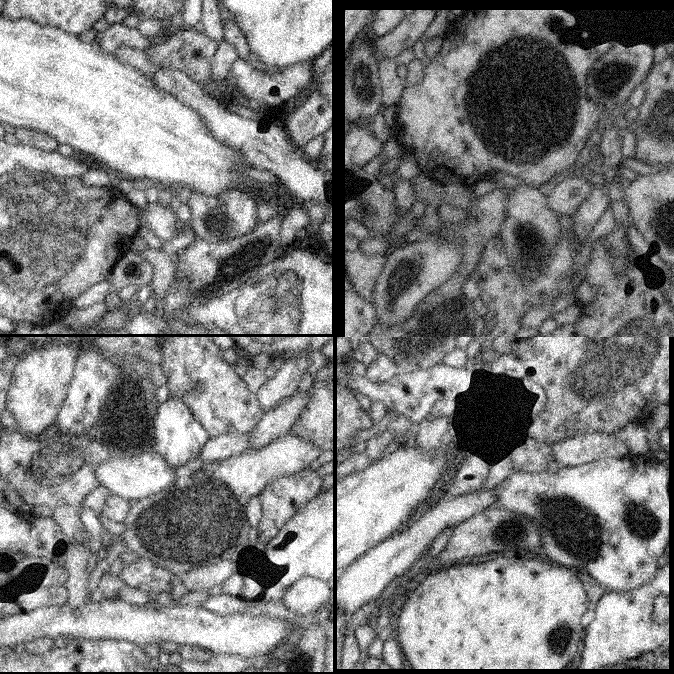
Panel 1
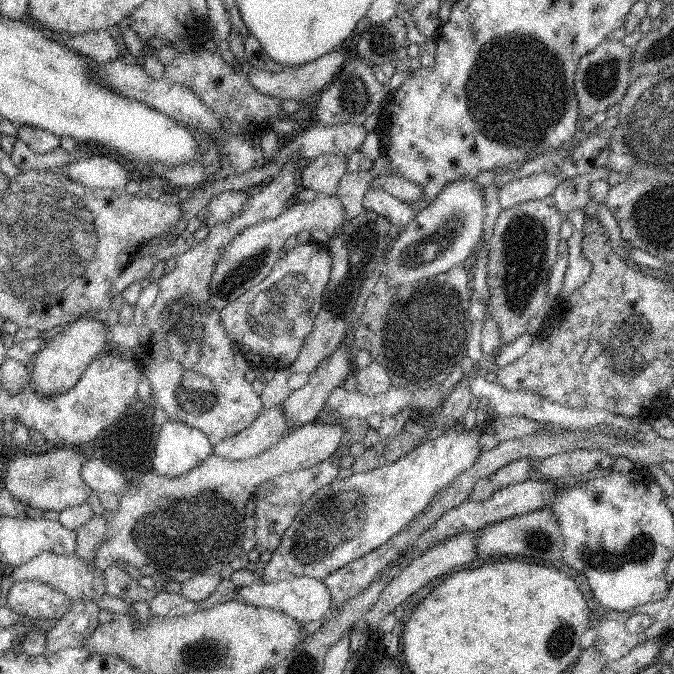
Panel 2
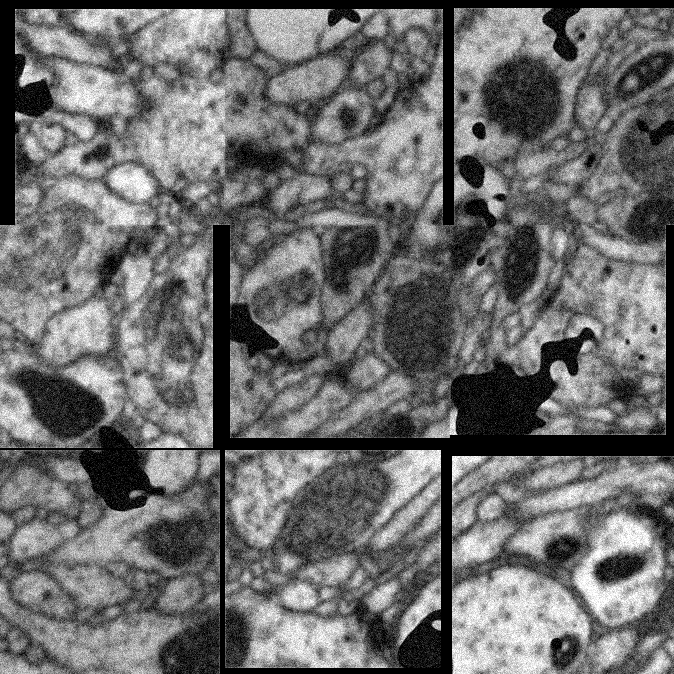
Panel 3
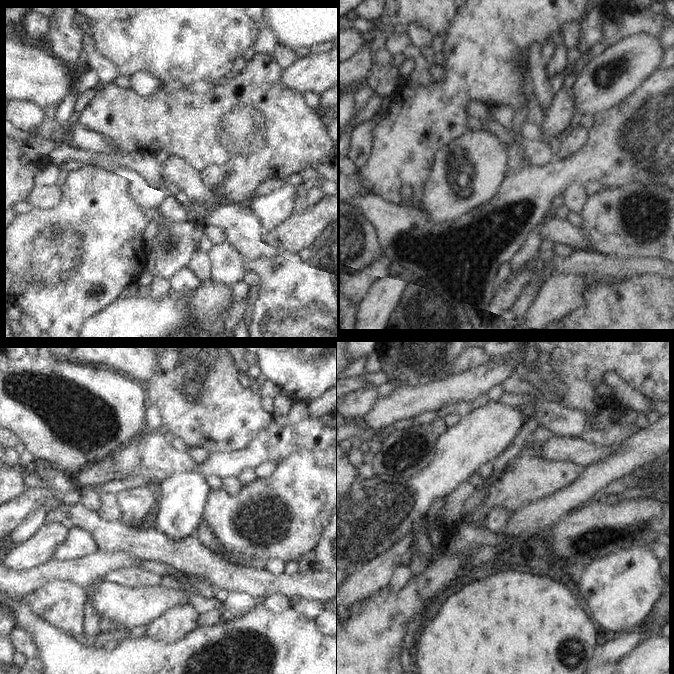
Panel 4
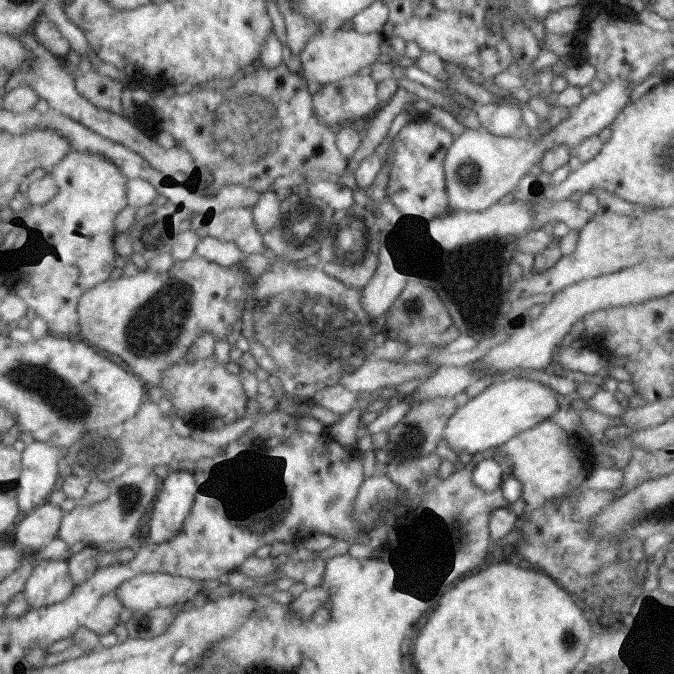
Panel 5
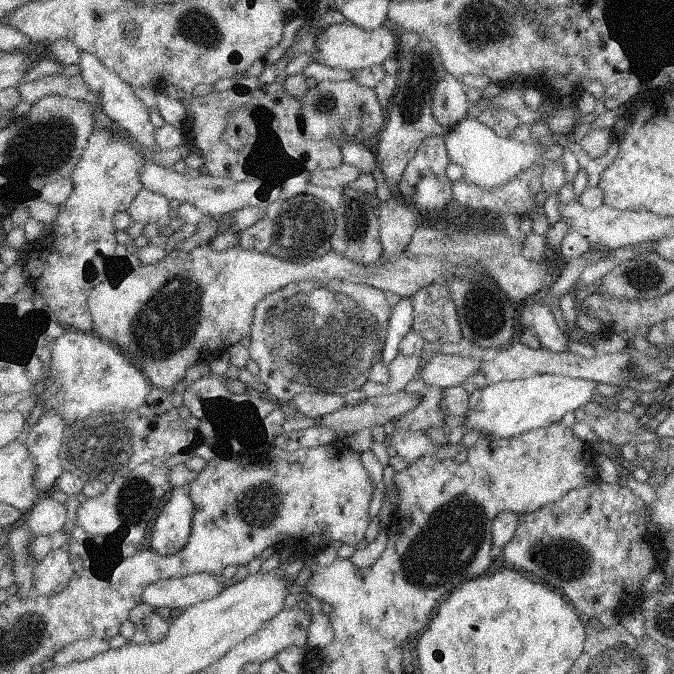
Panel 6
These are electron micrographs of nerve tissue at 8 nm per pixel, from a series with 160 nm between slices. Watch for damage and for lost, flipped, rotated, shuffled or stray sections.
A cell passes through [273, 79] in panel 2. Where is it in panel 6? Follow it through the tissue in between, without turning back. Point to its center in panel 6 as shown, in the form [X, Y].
[344, 46]

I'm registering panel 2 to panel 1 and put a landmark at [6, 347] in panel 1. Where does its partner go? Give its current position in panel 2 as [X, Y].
[11, 349]

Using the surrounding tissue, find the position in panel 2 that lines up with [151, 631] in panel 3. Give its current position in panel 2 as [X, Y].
[156, 631]

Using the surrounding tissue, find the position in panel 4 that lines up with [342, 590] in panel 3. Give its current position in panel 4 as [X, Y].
[356, 604]

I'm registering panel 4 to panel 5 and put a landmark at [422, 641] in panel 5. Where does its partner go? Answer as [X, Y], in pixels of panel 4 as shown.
[427, 649]

